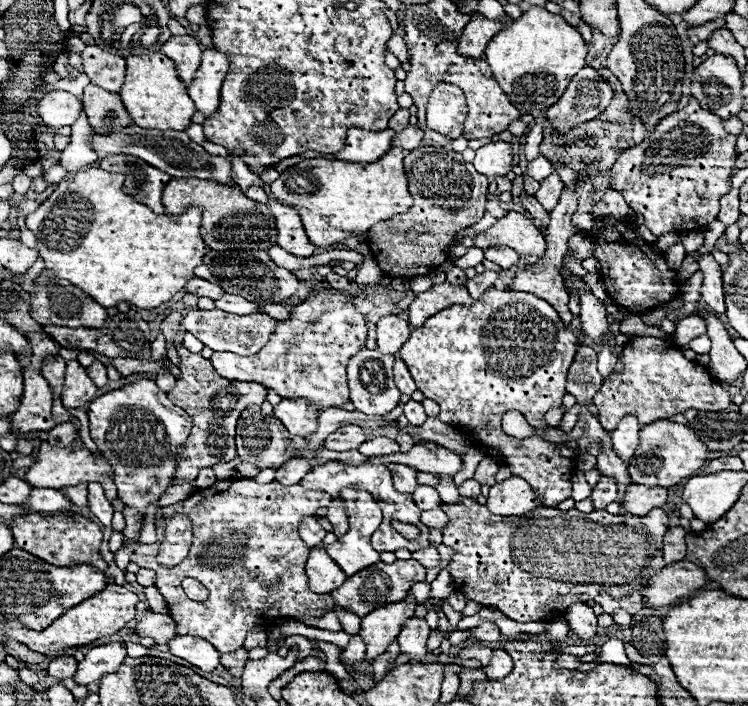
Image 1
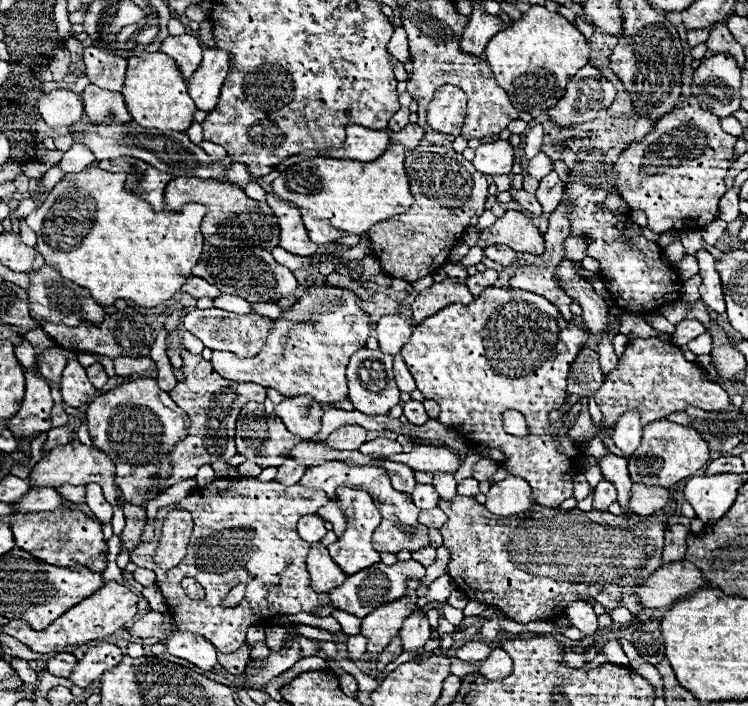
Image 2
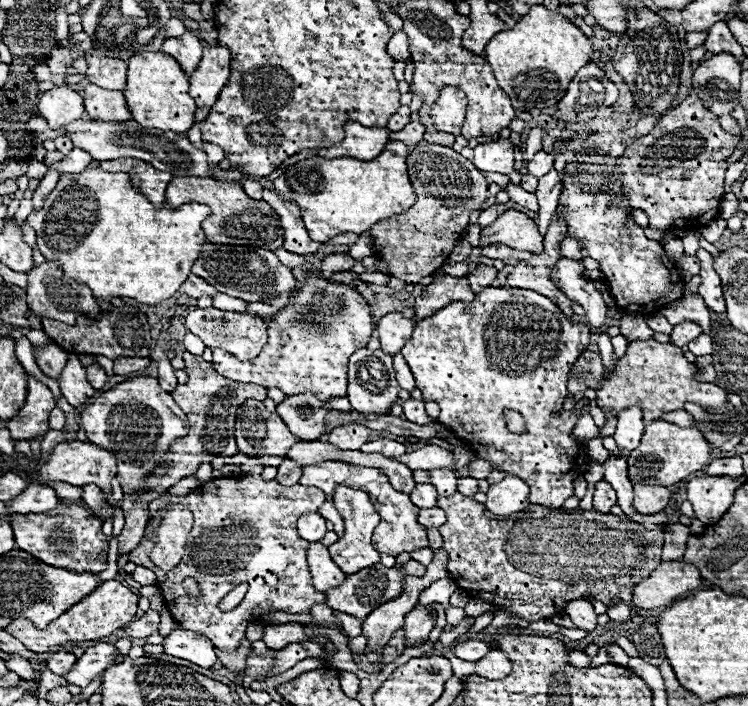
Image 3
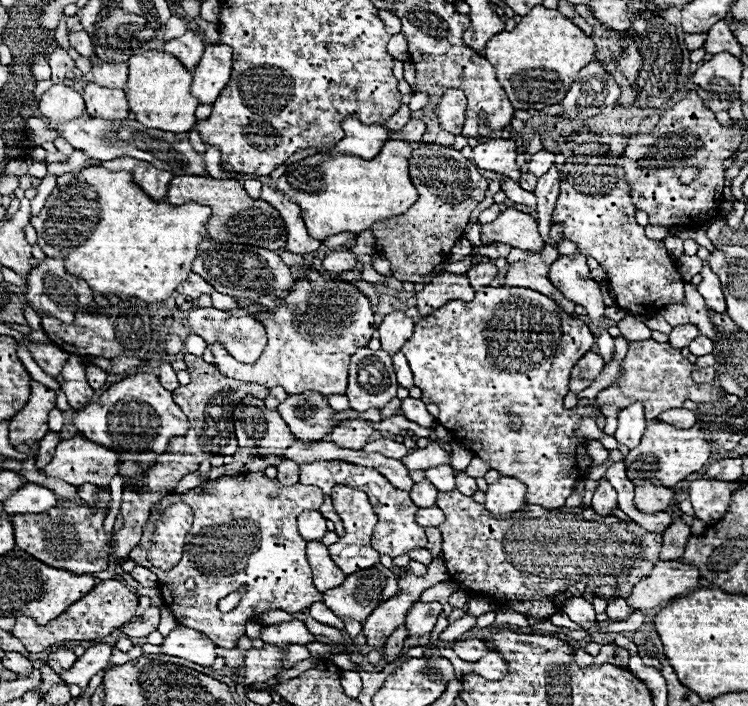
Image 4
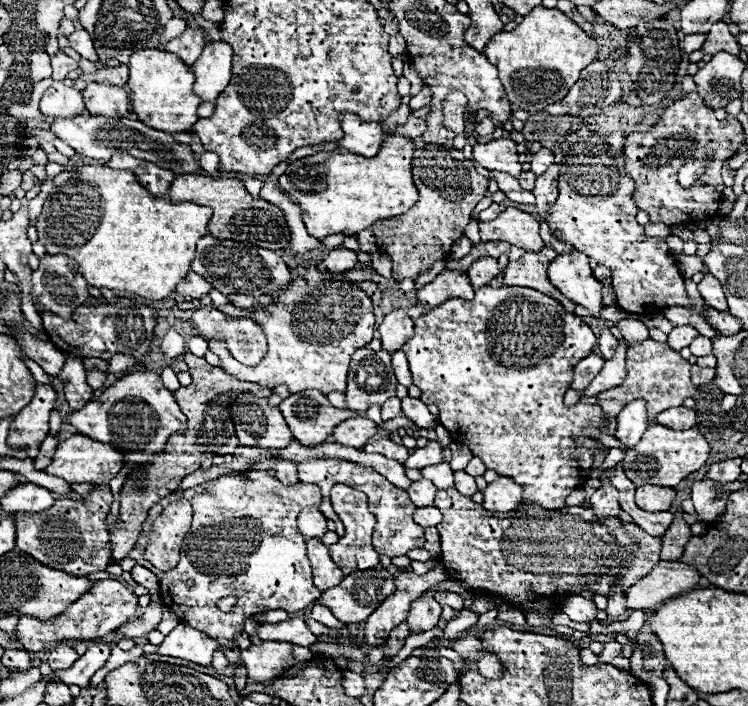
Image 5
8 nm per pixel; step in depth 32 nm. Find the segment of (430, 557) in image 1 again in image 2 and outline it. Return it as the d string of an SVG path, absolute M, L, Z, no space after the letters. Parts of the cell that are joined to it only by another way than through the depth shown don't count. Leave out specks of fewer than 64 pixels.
M428 546L428 548L416 550L416 552L412 552L412 558L418 560L422 566L432 566L436 562L436 548Z

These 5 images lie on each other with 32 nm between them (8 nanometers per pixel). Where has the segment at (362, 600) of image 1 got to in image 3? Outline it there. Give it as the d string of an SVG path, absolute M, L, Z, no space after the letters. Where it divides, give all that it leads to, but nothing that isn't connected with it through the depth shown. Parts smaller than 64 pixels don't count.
M410 560L406 564L398 564L392 568L386 568L384 564L374 564L372 568L364 568L352 576L348 576L340 588L332 588L332 592L326 592L328 594L326 604L336 612L344 612L344 614L350 614L350 616L364 620L374 608L378 608L380 604L394 600L402 594L402 578L424 576L424 574L426 574L426 568L422 564L418 564L416 560Z

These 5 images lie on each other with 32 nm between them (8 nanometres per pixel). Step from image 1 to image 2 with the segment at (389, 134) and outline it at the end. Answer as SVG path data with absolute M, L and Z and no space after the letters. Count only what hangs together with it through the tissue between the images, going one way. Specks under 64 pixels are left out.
M360 126L346 128L346 142L340 150L326 152L322 156L328 158L342 158L342 160L356 160L356 162L372 162L382 156L390 144L392 130L370 130Z

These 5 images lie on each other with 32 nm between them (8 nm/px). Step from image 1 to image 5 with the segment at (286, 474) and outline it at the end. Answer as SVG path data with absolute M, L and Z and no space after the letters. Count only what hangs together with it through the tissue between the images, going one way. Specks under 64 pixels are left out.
M265 460L265 461L253 461L250 465L250 470L276 470L276 478L282 482L282 484L296 484L298 482L298 470L296 470L296 464L294 462L288 462L288 460Z

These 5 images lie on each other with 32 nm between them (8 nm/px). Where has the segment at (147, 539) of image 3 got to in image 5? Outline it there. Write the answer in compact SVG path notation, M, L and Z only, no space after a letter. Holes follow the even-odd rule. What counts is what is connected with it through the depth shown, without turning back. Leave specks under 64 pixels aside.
M264 470L226 474L190 490L177 490L156 503L142 525L142 538L128 556L136 560L136 564L148 566L156 572L162 602L182 624L188 624L208 634L220 646L230 648L236 634L244 630L244 620L248 616L276 608L294 614L320 598L322 592L312 584L306 540L296 528L298 512L306 506L320 506L320 502L322 492L314 484L298 482L294 486L284 486ZM181 498L192 504L194 522L186 534L178 566L160 572L144 560L144 546L147 546L154 520L166 506ZM190 578L194 580L192 588L186 586L186 580ZM232 594L238 596L236 606L230 612L220 612L216 602Z

